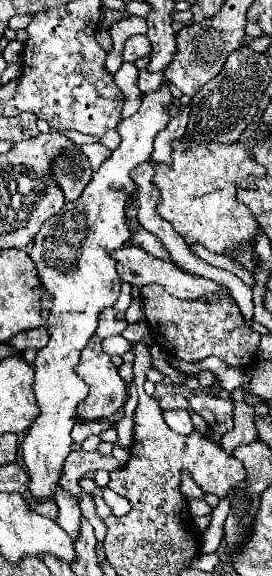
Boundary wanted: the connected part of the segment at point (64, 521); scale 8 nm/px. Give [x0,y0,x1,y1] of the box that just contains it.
[55,487,81,543]

